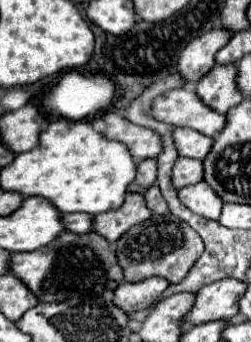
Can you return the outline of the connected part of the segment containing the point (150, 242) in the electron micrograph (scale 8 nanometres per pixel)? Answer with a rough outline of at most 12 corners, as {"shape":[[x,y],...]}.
{"shape":[[157,184],[153,212],[115,242],[125,282],[163,276],[177,284],[205,246],[167,214]]}

